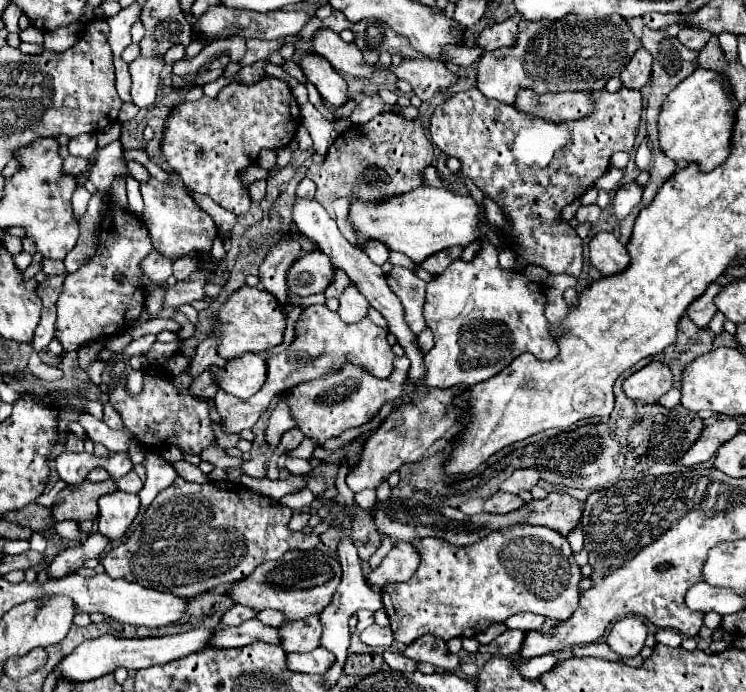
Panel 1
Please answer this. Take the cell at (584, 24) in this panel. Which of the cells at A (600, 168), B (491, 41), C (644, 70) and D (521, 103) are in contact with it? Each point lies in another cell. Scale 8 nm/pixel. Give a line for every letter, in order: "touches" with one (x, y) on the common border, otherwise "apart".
A: touches (493, 99)
B: touches (507, 46)
C: touches (629, 60)
D: touches (546, 92)

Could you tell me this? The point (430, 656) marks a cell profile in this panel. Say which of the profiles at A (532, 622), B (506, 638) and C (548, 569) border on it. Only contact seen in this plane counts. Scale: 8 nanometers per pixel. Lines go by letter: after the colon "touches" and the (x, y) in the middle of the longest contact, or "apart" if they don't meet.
A: apart
B: apart
C: touches (430, 634)

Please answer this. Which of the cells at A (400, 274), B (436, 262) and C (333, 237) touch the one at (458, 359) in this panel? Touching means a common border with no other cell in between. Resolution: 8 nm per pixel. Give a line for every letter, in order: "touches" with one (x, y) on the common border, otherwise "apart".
A: touches (423, 305)
B: touches (446, 267)
C: touches (424, 368)

